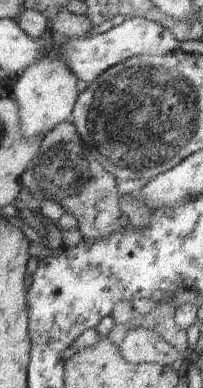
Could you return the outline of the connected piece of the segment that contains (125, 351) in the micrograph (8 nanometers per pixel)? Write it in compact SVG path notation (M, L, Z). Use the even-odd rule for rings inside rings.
M144 327L127 330L118 347L122 357L134 365L155 363L166 367L182 357L174 345L160 337L158 331Z

